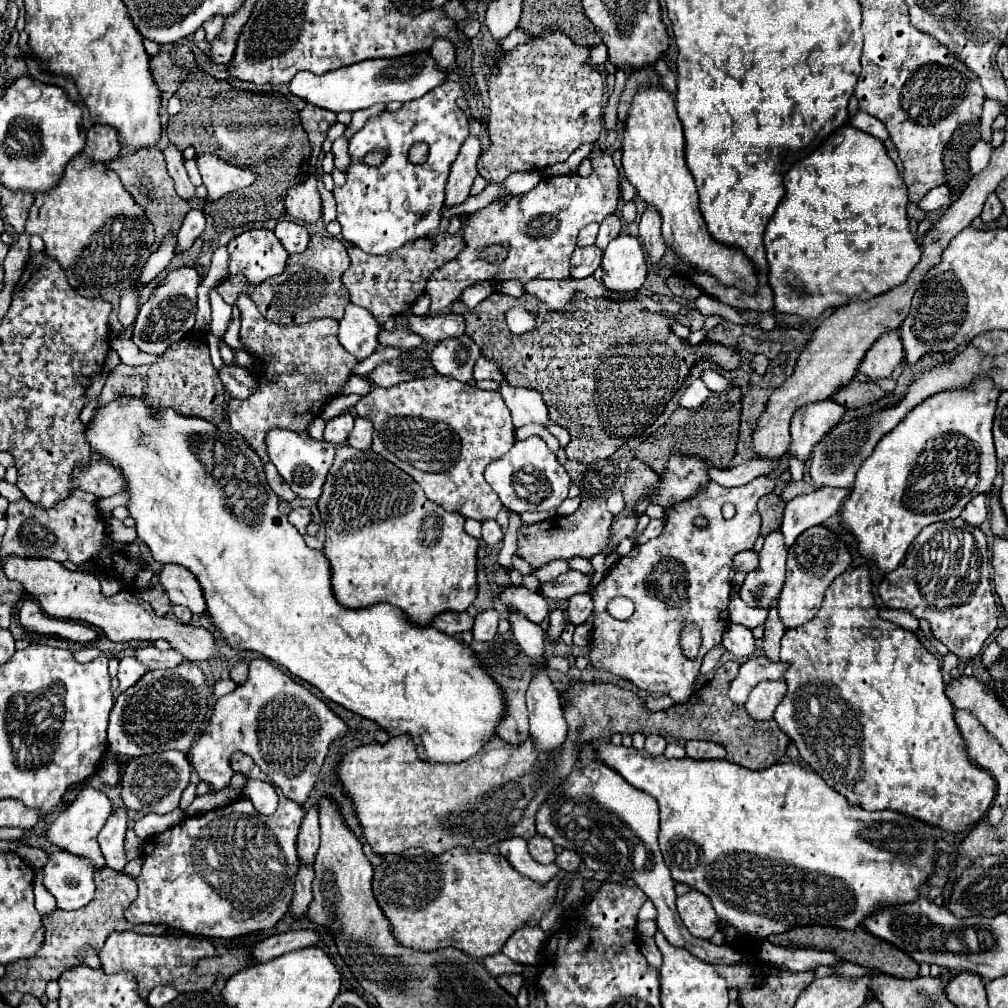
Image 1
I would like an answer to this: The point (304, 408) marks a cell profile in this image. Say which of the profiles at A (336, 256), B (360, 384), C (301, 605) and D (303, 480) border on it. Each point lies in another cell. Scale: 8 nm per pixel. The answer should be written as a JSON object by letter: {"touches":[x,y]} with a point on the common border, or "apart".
{"A":{"touches":[278,323]},"B":{"touches":[345,384]},"C":{"touches":[251,447]},"D":{"touches":[282,428]}}

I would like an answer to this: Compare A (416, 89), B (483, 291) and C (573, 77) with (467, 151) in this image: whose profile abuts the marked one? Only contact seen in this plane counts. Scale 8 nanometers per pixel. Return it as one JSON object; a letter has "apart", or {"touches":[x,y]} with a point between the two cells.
{"A":"apart","B":"apart","C":{"touches":[478,159]}}

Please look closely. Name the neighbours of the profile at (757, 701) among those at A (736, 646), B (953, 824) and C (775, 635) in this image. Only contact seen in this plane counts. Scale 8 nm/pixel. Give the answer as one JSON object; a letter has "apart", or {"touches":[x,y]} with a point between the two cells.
{"A":"apart","B":{"touches":[782,699]},"C":"apart"}

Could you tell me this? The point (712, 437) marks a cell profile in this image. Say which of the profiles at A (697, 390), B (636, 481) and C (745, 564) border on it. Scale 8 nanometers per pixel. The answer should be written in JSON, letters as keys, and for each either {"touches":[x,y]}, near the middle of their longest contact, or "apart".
{"A":{"touches":[696,407]},"B":{"touches":[647,465]},"C":"apart"}

